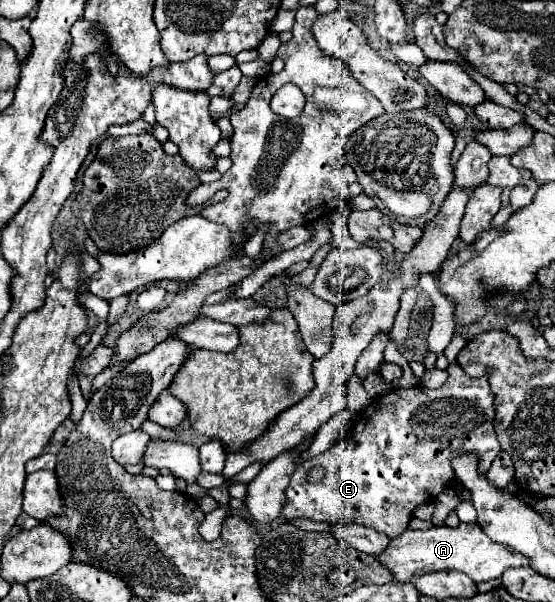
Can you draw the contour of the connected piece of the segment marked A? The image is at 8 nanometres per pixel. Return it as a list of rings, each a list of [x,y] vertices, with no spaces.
[[[460,523],[456,529],[448,525],[430,527],[426,531],[406,529],[402,535],[390,537],[388,547],[380,555],[376,555],[376,559],[384,563],[392,577],[400,583],[410,583],[412,577],[420,577],[432,571],[462,571],[472,581],[480,583],[502,577],[508,567],[528,565],[528,559],[524,559],[524,555],[502,547],[500,543],[494,543],[478,523]]]

